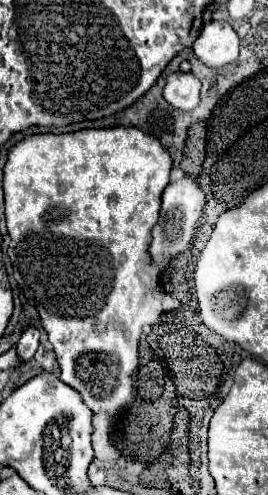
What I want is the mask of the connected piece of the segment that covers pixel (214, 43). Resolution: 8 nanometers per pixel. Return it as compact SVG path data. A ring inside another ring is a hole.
M211 20L209 24L203 26L199 38L195 40L193 52L203 64L211 68L221 68L237 60L239 36L229 22Z

